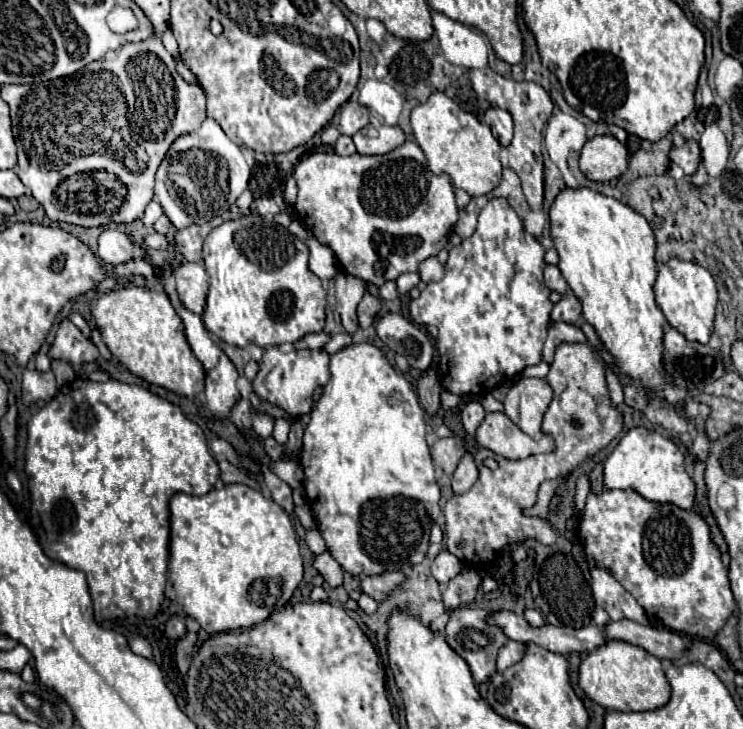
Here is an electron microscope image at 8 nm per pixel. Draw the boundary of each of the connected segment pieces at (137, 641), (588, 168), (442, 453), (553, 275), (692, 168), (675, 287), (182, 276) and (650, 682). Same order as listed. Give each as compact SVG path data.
M142 636L132 639L130 641L130 647L132 647L134 653L138 653L142 657L152 657L152 647L150 647L150 643Z
M596 135L580 151L580 169L590 181L610 181L628 169L628 151L616 137Z
M446 437L446 439L438 439L432 447L432 459L438 467L442 467L442 471L446 475L452 475L460 457L464 455L464 449L458 445L458 441L454 437Z
M546 265L546 269L544 269L544 281L546 281L546 285L552 291L558 291L562 295L568 291L568 285L566 285L566 281L564 281L564 277L562 277L562 273L560 273L560 269L556 265Z
M686 141L682 147L674 147L670 151L670 159L684 169L686 175L694 175L700 165L700 147L696 141Z
M670 259L658 271L658 279L654 283L654 295L656 295L656 305L660 307L666 321L674 329L678 329L688 341L698 341L704 345L708 343L712 335L714 309L716 309L718 295L716 295L716 283L712 275L702 265Z
M184 263L174 269L174 279L176 279L176 291L180 295L182 305L196 313L202 315L206 307L206 295L208 295L208 273L202 263Z
M606 641L590 651L580 663L578 685L594 703L616 711L650 711L666 705L670 699L670 685L660 659L626 641Z

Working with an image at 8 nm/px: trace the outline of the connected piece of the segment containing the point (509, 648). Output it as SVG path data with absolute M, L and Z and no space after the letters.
M506 641L506 645L502 645L502 649L498 651L498 657L496 657L496 669L498 671L504 671L508 669L510 665L518 663L524 655L524 645L518 643L518 641Z

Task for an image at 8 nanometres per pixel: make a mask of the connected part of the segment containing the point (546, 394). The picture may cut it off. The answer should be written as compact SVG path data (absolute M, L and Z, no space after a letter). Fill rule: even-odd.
M524 377L510 387L504 399L504 413L530 437L538 437L542 431L544 413L552 401L552 389L546 379Z

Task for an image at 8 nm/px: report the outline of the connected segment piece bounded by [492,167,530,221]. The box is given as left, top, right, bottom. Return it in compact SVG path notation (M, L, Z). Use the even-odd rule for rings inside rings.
M506 167L502 171L502 183L492 191L492 197L504 197L510 201L512 209L518 213L518 217L524 221L528 211L530 211L530 205L522 193L522 185L520 185L520 177L514 173L514 169Z

